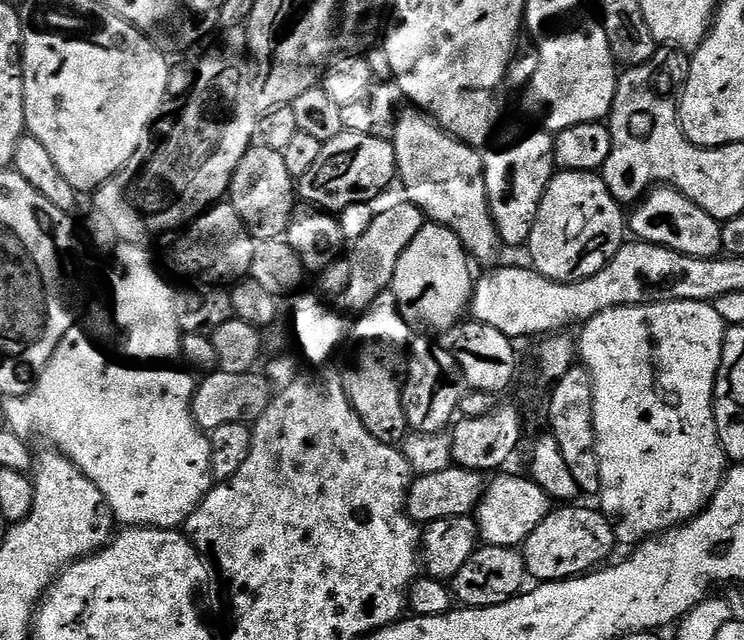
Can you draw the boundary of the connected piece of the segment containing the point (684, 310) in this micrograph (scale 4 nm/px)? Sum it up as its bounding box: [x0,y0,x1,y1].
[578,300,726,545]

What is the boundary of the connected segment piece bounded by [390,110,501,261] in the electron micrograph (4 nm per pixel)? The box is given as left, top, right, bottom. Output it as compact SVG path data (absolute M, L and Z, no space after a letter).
M408 111L412 112L406 113L405 116L397 115L390 129L390 143L396 163L394 176L397 181L400 179L400 184L404 187L403 199L418 206L418 210L422 210L431 223L449 228L462 242L473 261L490 259L496 248L501 247L501 243L488 210L484 186L484 159L481 153L473 145L454 139L449 132L444 132L419 111Z

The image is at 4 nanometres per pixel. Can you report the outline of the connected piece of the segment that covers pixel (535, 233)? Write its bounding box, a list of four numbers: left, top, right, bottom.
[526,170,626,284]

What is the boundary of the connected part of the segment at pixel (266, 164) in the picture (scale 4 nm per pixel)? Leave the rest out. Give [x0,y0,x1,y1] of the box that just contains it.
[226,146,294,237]

